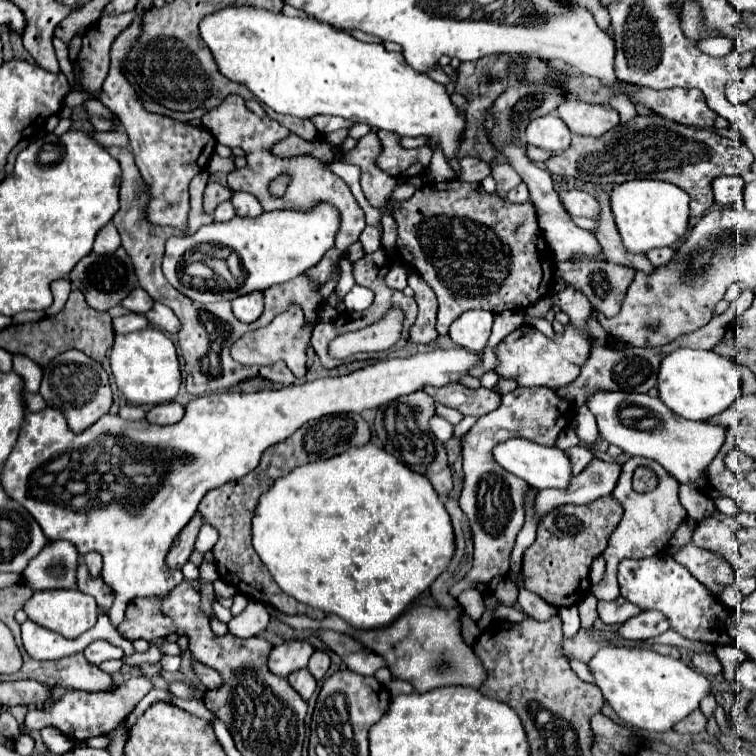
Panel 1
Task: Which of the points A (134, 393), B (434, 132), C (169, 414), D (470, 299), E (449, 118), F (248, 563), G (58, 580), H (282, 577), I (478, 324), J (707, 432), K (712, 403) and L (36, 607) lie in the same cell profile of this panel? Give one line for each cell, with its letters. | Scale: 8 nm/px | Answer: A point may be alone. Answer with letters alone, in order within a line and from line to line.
A
B E
C
D
F
G
H
I
J
K
L

